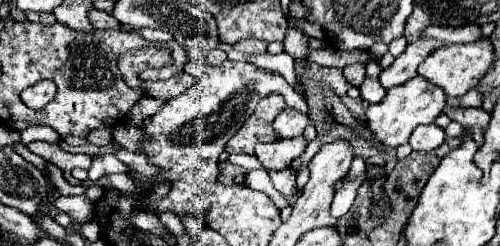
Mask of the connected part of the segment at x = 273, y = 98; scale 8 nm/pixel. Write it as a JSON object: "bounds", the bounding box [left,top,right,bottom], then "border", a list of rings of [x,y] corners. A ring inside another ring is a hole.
{"bounds":[226,94,286,154],"border":[[[268,94],[268,98],[262,98],[254,114],[244,122],[238,134],[234,134],[234,138],[226,144],[226,152],[228,154],[254,154],[254,146],[258,142],[278,140],[272,130],[272,122],[286,106],[280,94]]]}

